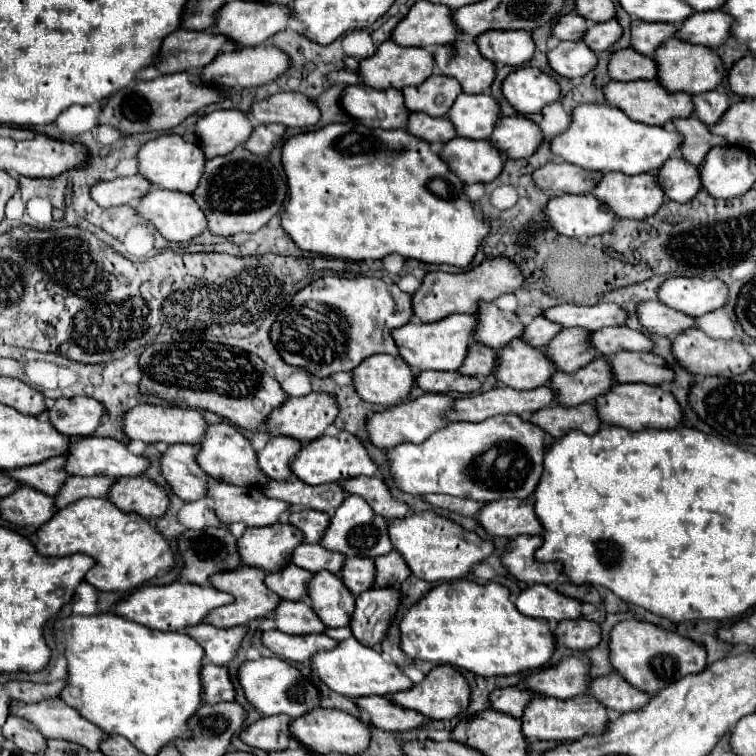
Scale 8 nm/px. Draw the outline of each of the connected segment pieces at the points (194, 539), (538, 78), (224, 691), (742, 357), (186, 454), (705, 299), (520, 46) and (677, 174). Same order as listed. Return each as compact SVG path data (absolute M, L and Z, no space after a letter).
M202 528L202 530L186 530L178 540L178 550L184 558L184 570L182 578L186 578L192 584L208 584L210 576L216 572L236 570L242 566L240 554L236 552L236 538L226 528Z
M526 66L506 76L502 82L502 94L520 114L534 114L540 112L544 104L558 100L560 88L554 78L542 70Z
M206 662L202 666L202 684L204 684L204 702L232 702L236 698L236 690L230 682L230 674L226 666L216 666Z
M690 328L678 334L676 340L672 342L672 352L678 358L678 362L696 376L730 378L736 374L744 374L746 370L752 368L752 362L754 362L754 358L748 354L746 344L742 344L740 340L714 340L696 328Z
M172 444L162 458L162 474L172 492L186 502L206 498L204 486L208 486L208 474L196 466L198 444Z
M674 276L660 286L658 300L688 316L702 316L728 302L728 286L718 278L702 280Z
M490 30L480 34L476 44L480 54L496 64L522 66L534 54L534 42L524 30Z
M670 158L664 162L656 178L664 190L664 196L674 202L690 202L700 190L698 168L682 158Z

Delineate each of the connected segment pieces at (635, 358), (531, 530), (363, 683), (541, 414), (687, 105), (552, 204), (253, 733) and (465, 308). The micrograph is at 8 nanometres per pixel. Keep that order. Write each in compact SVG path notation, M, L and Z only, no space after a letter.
M624 350L606 358L612 364L616 382L644 382L644 384L674 382L674 370L670 370L664 358L656 354Z
M534 498L526 500L500 500L500 502L488 502L480 514L480 524L486 528L490 536L504 536L514 538L520 534L542 534L544 526L536 518L534 512Z
M356 638L342 640L338 648L330 652L320 652L312 658L310 668L320 676L320 680L334 692L344 694L348 698L362 698L362 696L390 696L394 692L402 692L414 686L414 682L394 664L382 658L380 652L374 648L362 646Z
M590 402L578 406L554 404L532 414L530 422L544 428L554 438L562 438L562 434L568 434L568 430L580 430L592 436L602 426L602 420L598 418L598 410Z
M634 80L634 82L608 82L608 86L604 86L604 96L608 100L608 104L624 110L624 114L628 114L628 118L632 118L634 122L644 122L648 126L664 126L666 122L674 120L674 118L684 118L684 116L692 116L692 100L688 94L678 92L678 94L670 94L666 90L660 90L660 84L656 80Z
M592 194L554 196L544 206L544 218L562 236L590 238L612 230L616 216Z
M286 714L260 718L258 722L250 724L246 730L242 730L240 738L252 748L262 748L268 752L284 750L284 748L288 748L290 740L292 740L292 736L288 734L290 720L292 718L288 718Z
M486 258L480 266L460 272L460 274L446 274L446 272L428 272L422 280L422 286L412 296L414 314L422 322L438 322L450 314L476 314L480 302L496 300L502 294L516 292L524 286L524 274L510 258Z

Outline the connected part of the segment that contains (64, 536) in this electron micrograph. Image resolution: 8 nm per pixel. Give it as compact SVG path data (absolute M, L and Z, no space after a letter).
M82 498L80 502L74 502L72 506L66 506L58 510L50 522L38 528L38 540L36 550L44 556L66 556L70 552L84 552L96 560L96 566L86 574L86 582L96 586L98 590L106 592L130 592L140 588L144 582L158 576L158 572L168 572L174 568L176 558L168 544L168 540L156 530L154 524L150 524L146 518L140 518L132 512L122 512L112 504L108 498Z

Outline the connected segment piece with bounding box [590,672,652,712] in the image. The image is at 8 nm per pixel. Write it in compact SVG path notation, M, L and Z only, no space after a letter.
M616 672L602 678L594 678L590 684L590 694L604 702L606 708L616 712L638 710L640 706L646 706L646 702L652 698L650 694L628 686L628 682L624 682L624 678L620 678L620 674Z

